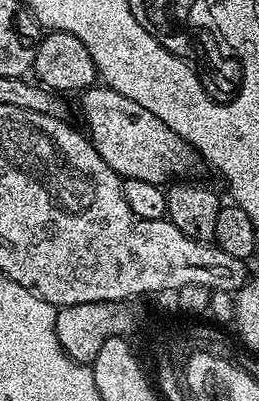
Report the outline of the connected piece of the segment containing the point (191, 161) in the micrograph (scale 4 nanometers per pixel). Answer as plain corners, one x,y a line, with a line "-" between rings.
108,87
86,89
80,94
81,117
85,120
84,132
93,142
95,151
125,181
139,179
142,183
155,183
164,186
174,179
185,179
196,165
199,165
199,154
163,119
151,115
147,107
139,107
135,99
119,95
119,91

